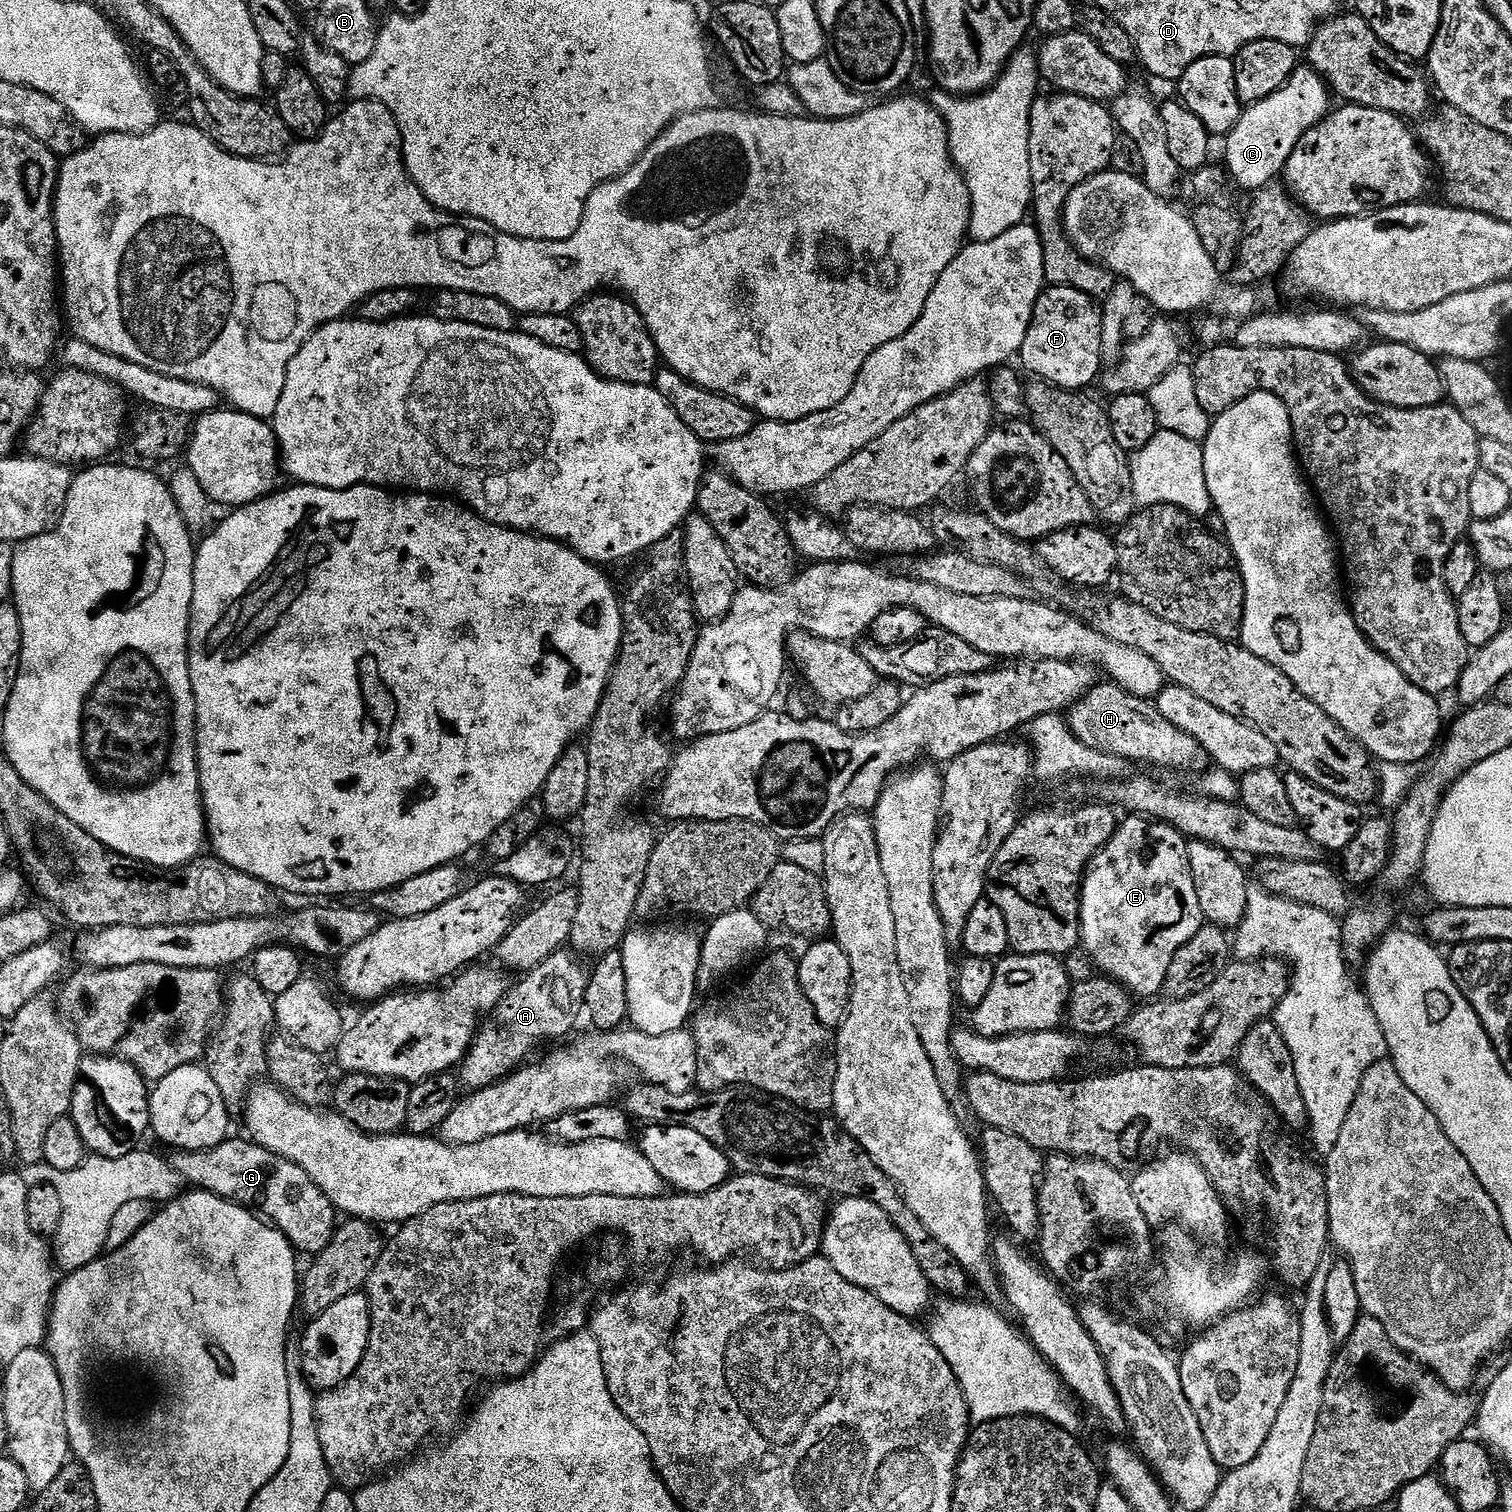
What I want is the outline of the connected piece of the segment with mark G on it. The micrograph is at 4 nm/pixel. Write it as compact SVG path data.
M229 1138L216 1148L197 1152L177 1151L174 1163L178 1174L193 1189L212 1192L263 1214L280 1229L297 1253L319 1254L326 1250L338 1227L338 1213L330 1198L322 1194L302 1166L266 1150L261 1144L252 1143L251 1139L243 1139Z

